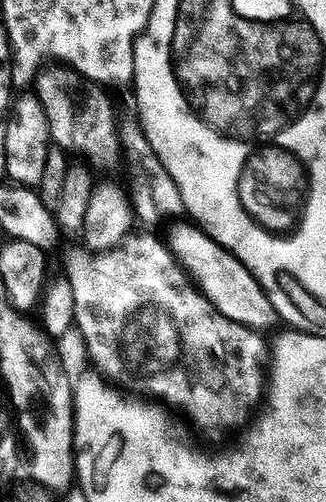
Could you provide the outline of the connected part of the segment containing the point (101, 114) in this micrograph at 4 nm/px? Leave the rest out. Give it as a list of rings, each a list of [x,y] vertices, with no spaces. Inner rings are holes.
[[[48,66],[36,73],[34,95],[40,100],[48,123],[48,139],[53,145],[77,152],[96,168],[112,168],[122,156],[122,140],[116,137],[116,116],[101,85],[85,80],[66,66]]]

